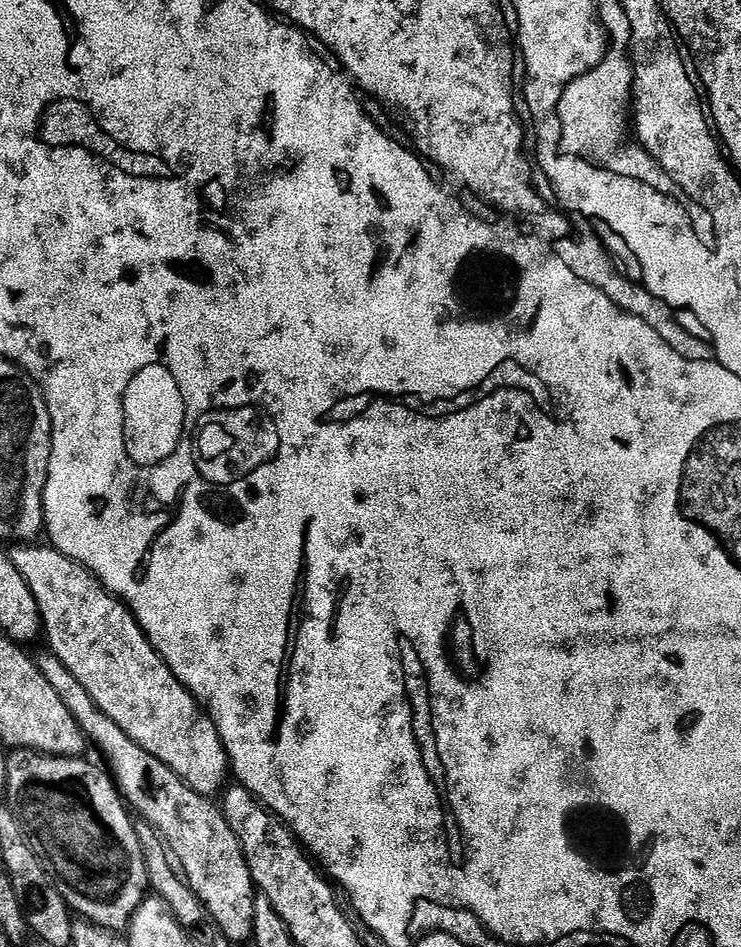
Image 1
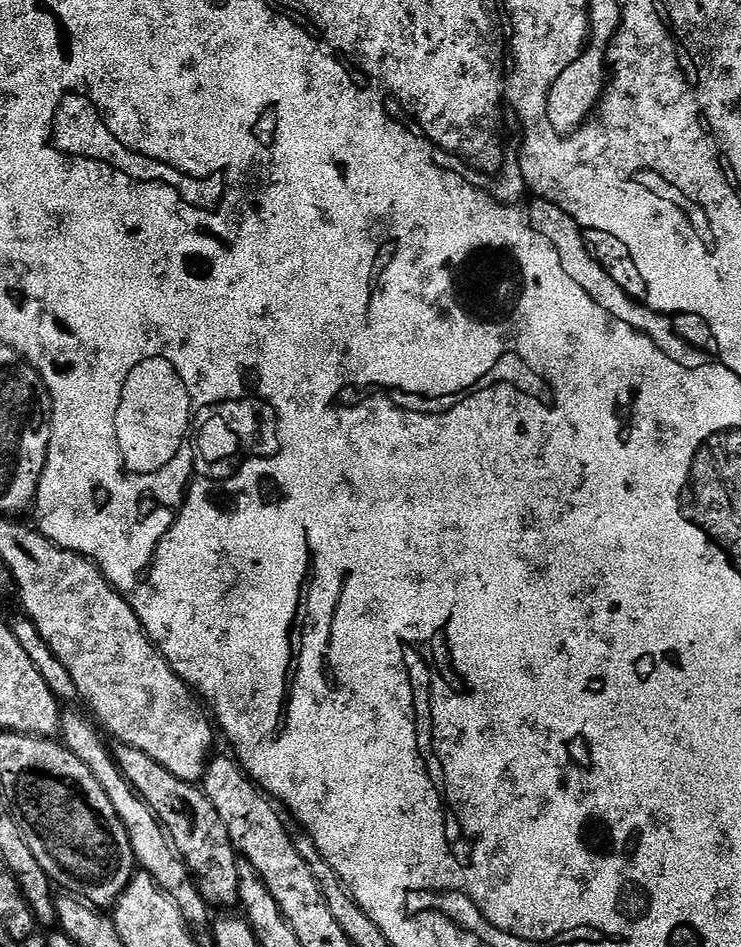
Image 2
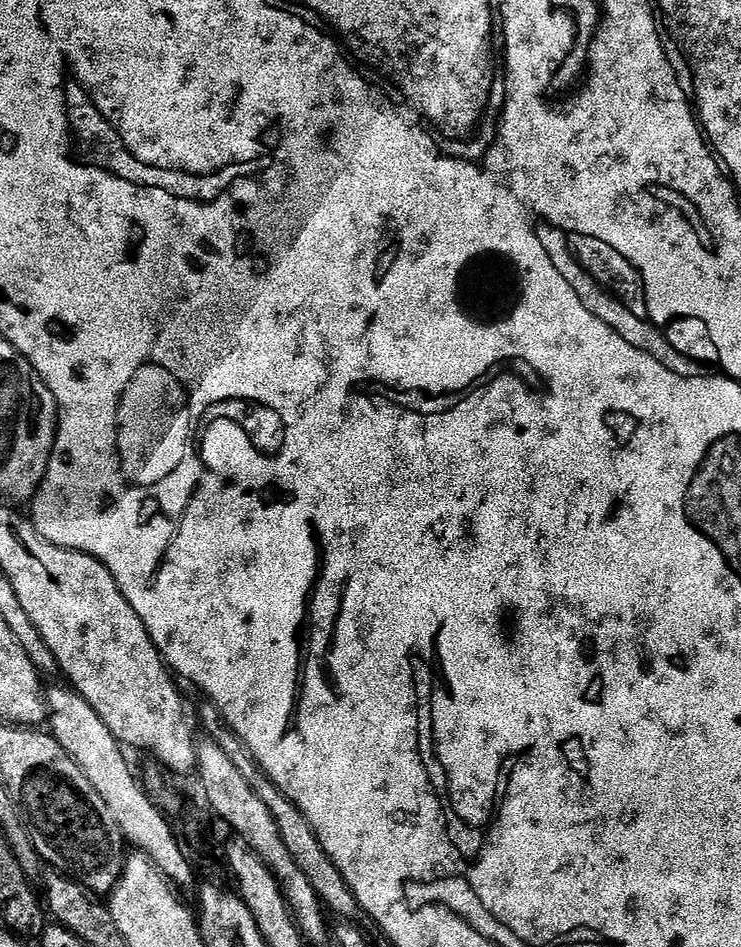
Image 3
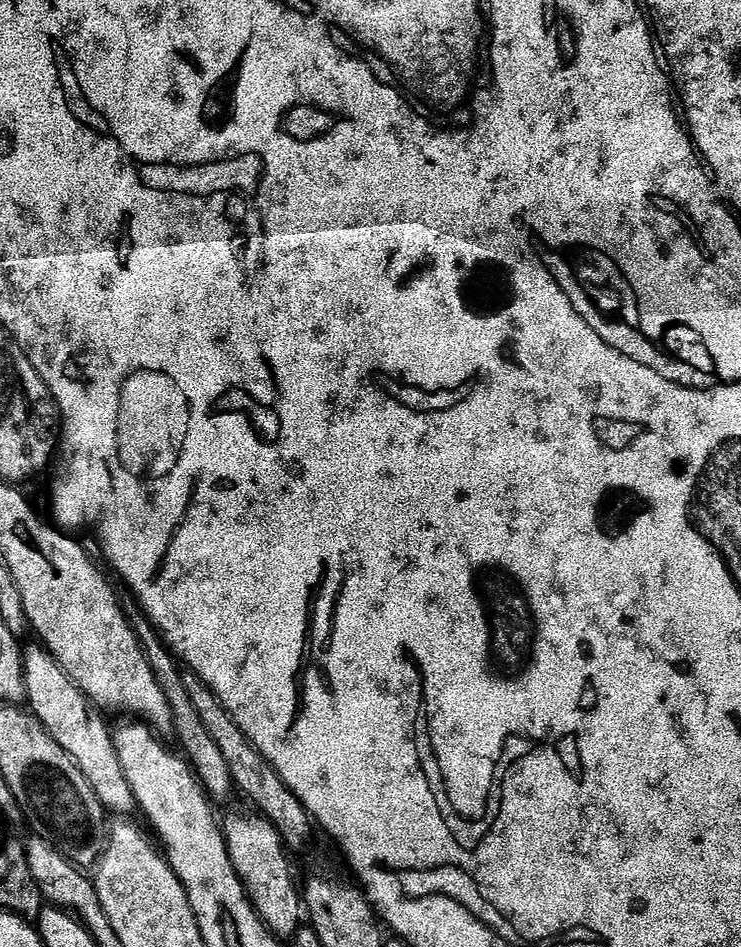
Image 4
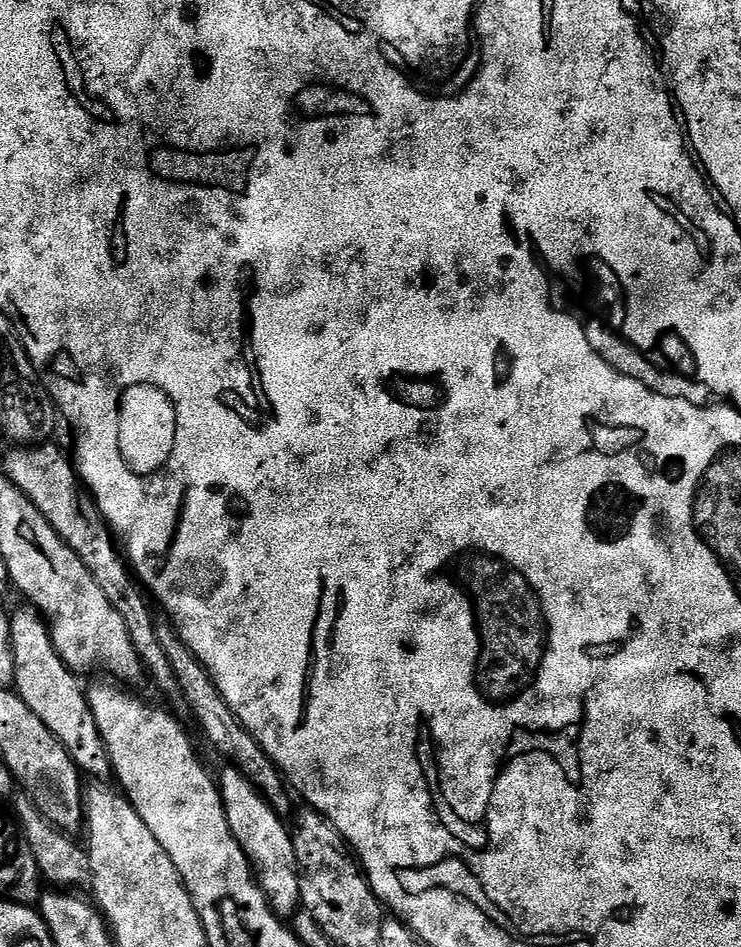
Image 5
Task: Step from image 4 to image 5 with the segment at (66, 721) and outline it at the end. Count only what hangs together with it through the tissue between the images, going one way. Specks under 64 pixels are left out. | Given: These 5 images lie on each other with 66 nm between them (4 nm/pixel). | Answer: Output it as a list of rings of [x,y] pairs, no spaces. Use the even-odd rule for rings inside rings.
[[[31,606],[23,607],[17,612],[13,611],[8,622],[14,656],[14,691],[22,698],[22,702],[26,702],[26,706],[30,706],[30,710],[34,710],[34,714],[38,714],[38,718],[42,718],[42,723],[51,730],[54,738],[62,742],[66,754],[70,754],[70,758],[85,777],[93,776],[91,779],[96,782],[107,781],[107,776],[109,779],[113,775],[112,763],[104,748],[102,734],[98,734],[98,722],[94,722],[85,685],[80,685],[81,677],[62,662],[44,617]]]

